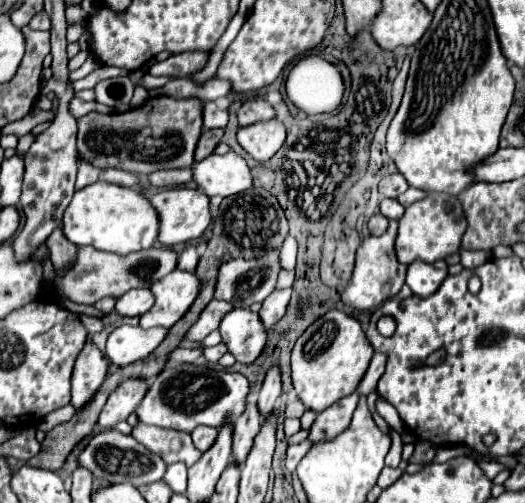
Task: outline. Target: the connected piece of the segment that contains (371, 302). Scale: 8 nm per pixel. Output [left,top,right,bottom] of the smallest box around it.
[341,220,407,312]

